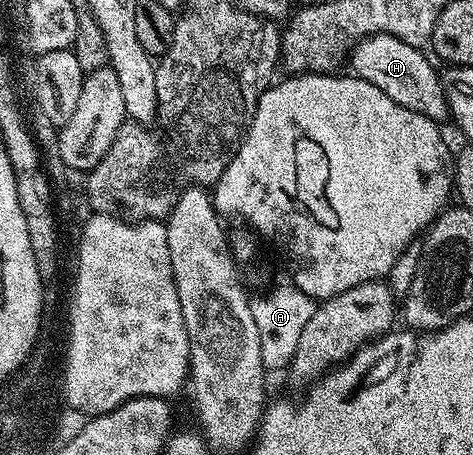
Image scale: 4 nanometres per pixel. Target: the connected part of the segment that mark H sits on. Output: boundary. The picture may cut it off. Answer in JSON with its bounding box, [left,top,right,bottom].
[350,33,450,123]

